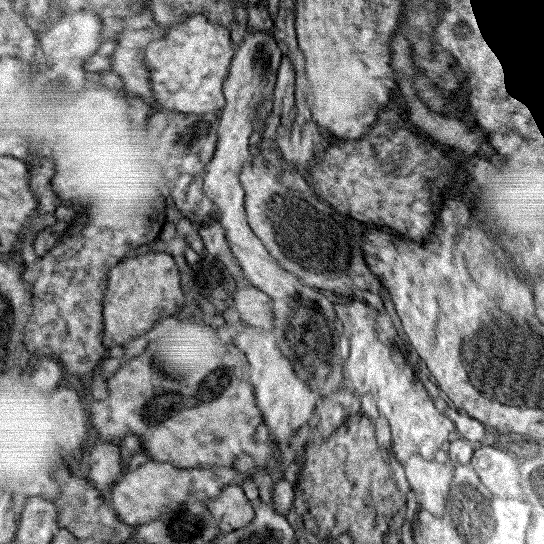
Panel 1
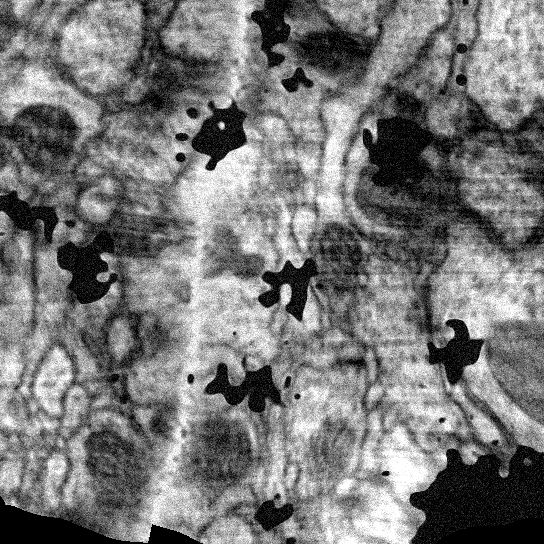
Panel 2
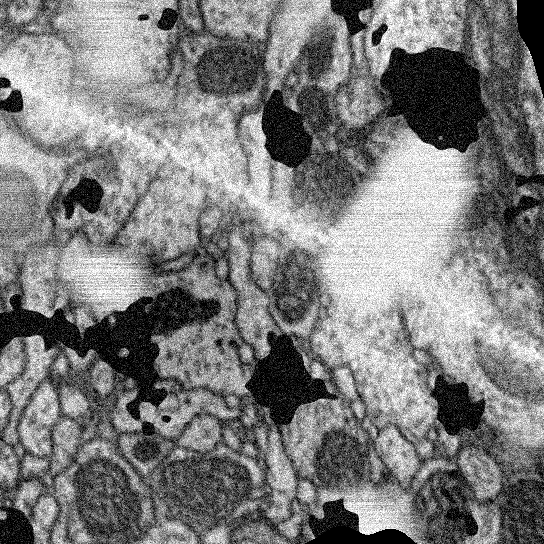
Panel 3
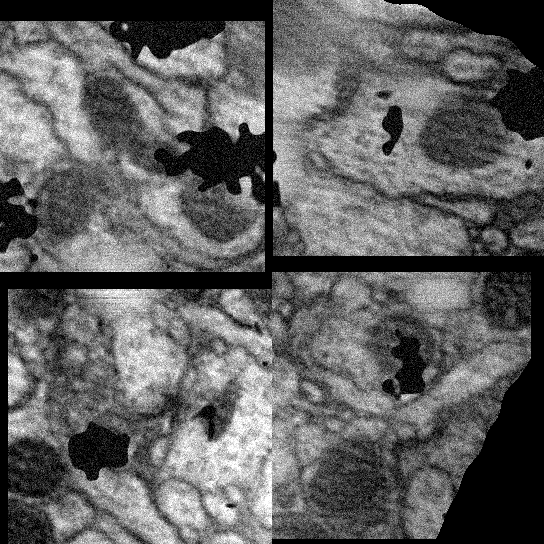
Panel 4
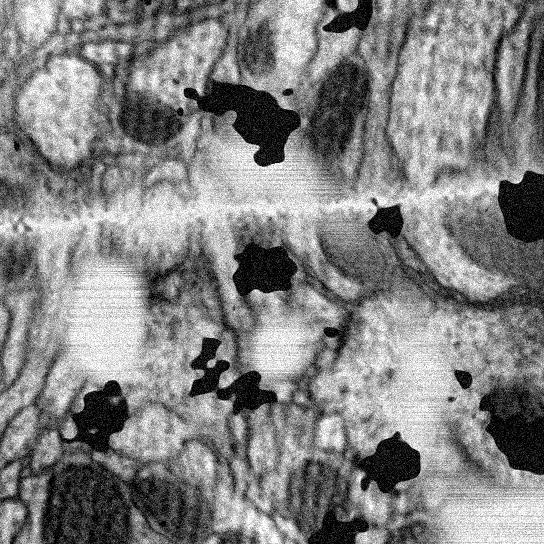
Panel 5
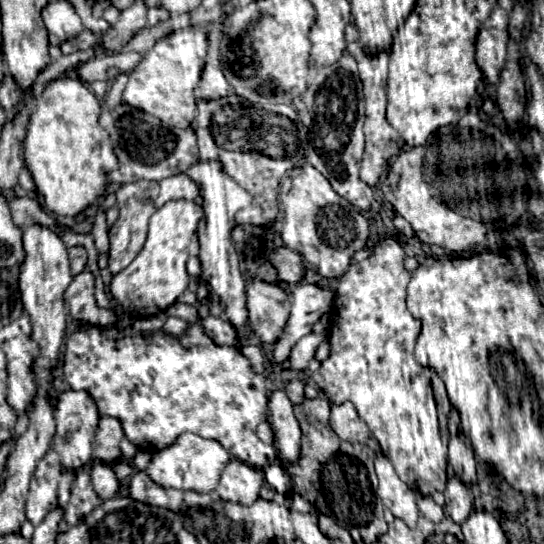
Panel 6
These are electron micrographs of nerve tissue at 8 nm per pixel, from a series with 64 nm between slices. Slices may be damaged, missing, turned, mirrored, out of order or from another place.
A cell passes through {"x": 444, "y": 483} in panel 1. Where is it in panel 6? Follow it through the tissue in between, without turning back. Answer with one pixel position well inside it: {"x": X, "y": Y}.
{"x": 399, "y": 499}

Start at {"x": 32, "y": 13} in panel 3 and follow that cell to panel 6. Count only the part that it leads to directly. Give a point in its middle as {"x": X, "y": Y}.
{"x": 10, "y": 96}

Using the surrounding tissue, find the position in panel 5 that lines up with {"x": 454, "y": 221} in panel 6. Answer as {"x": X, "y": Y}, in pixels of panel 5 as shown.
{"x": 477, "y": 273}

